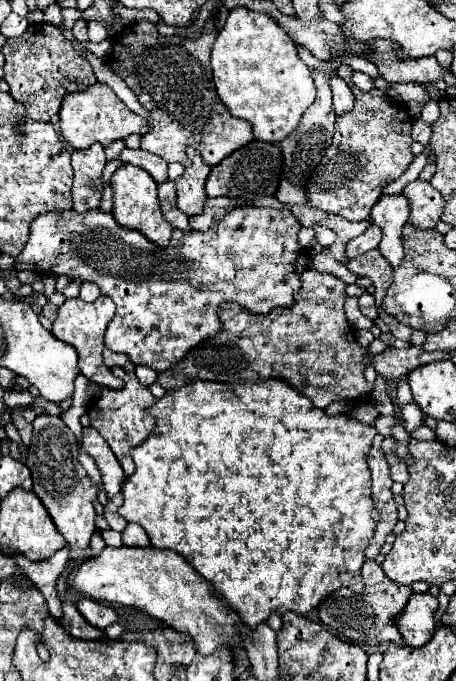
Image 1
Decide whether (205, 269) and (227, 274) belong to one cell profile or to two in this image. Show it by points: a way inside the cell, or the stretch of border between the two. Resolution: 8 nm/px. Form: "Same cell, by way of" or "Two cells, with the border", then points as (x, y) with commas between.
Same cell, by way of (218, 267)

